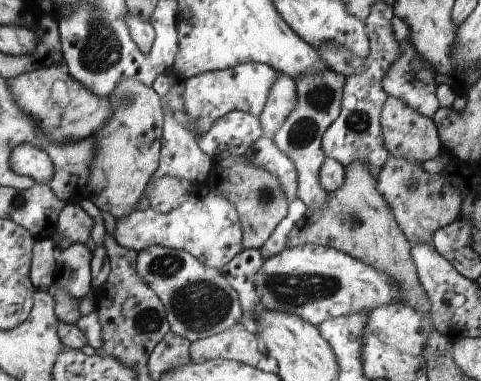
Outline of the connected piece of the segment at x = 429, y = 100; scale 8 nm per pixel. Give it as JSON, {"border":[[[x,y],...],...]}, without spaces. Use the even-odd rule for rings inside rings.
{"border":[[[394,16],[391,20],[391,28],[393,28],[391,39],[394,41],[396,50],[401,50],[401,56],[399,56],[399,60],[393,62],[389,72],[383,76],[383,90],[388,96],[403,100],[407,106],[411,106],[421,116],[433,119],[440,106],[435,95],[439,85],[433,78],[433,72],[429,70],[431,66],[419,58],[419,54],[409,43],[409,26],[401,18]]]}

